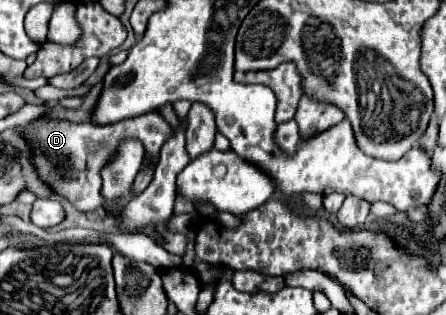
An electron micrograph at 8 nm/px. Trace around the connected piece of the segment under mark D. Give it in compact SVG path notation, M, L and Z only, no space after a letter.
M159 111L149 115L141 115L137 119L125 119L115 125L93 125L93 123L73 123L67 119L53 117L37 117L35 121L25 125L23 131L29 151L31 163L41 177L41 181L51 187L51 191L63 199L67 199L77 211L91 213L103 205L101 195L101 169L109 163L109 157L117 153L117 147L125 139L137 139L145 147L145 157L141 169L157 163L159 151L163 143L175 135L175 129L163 119Z

